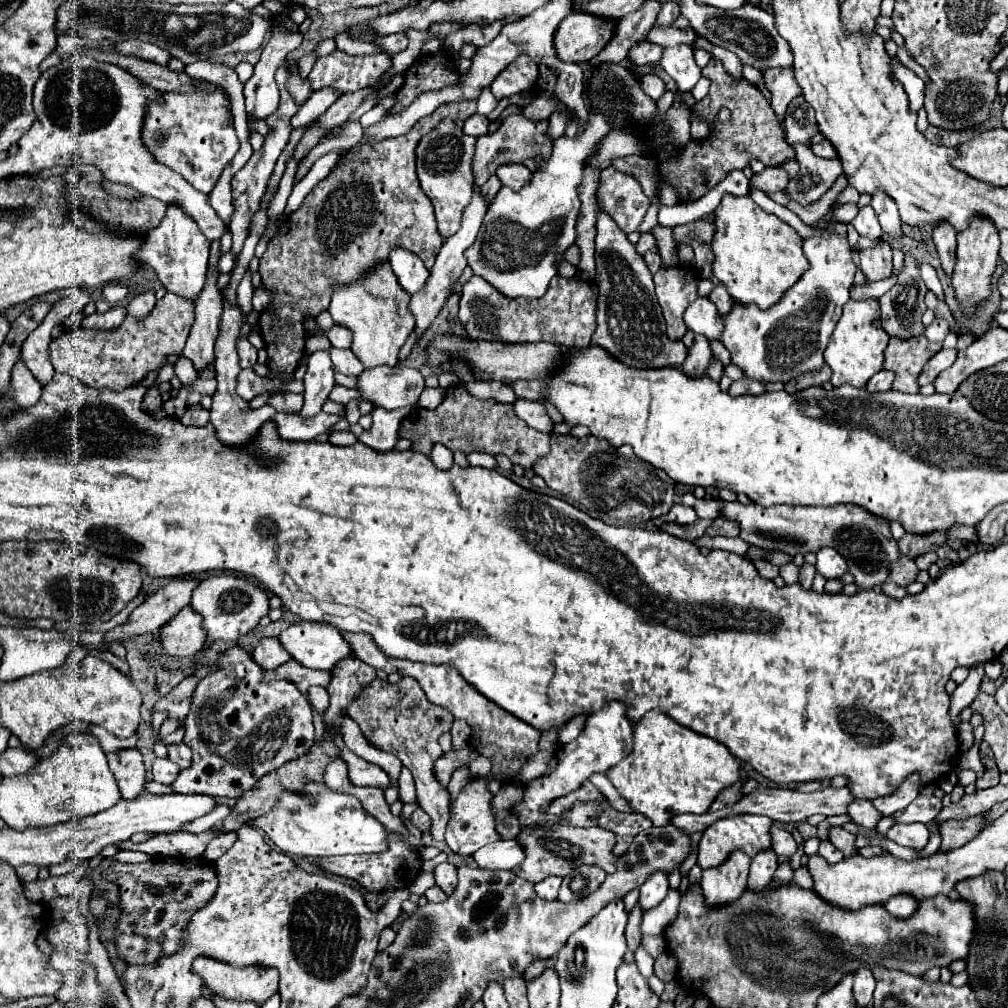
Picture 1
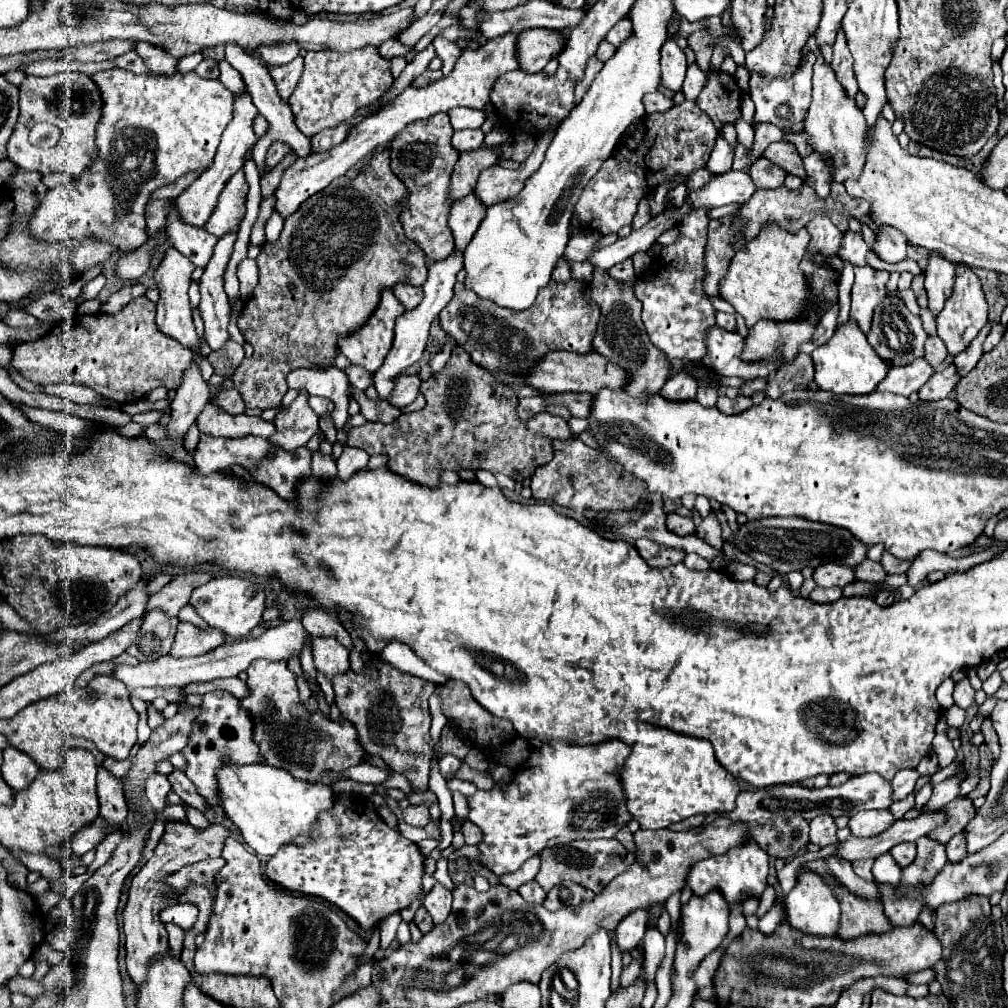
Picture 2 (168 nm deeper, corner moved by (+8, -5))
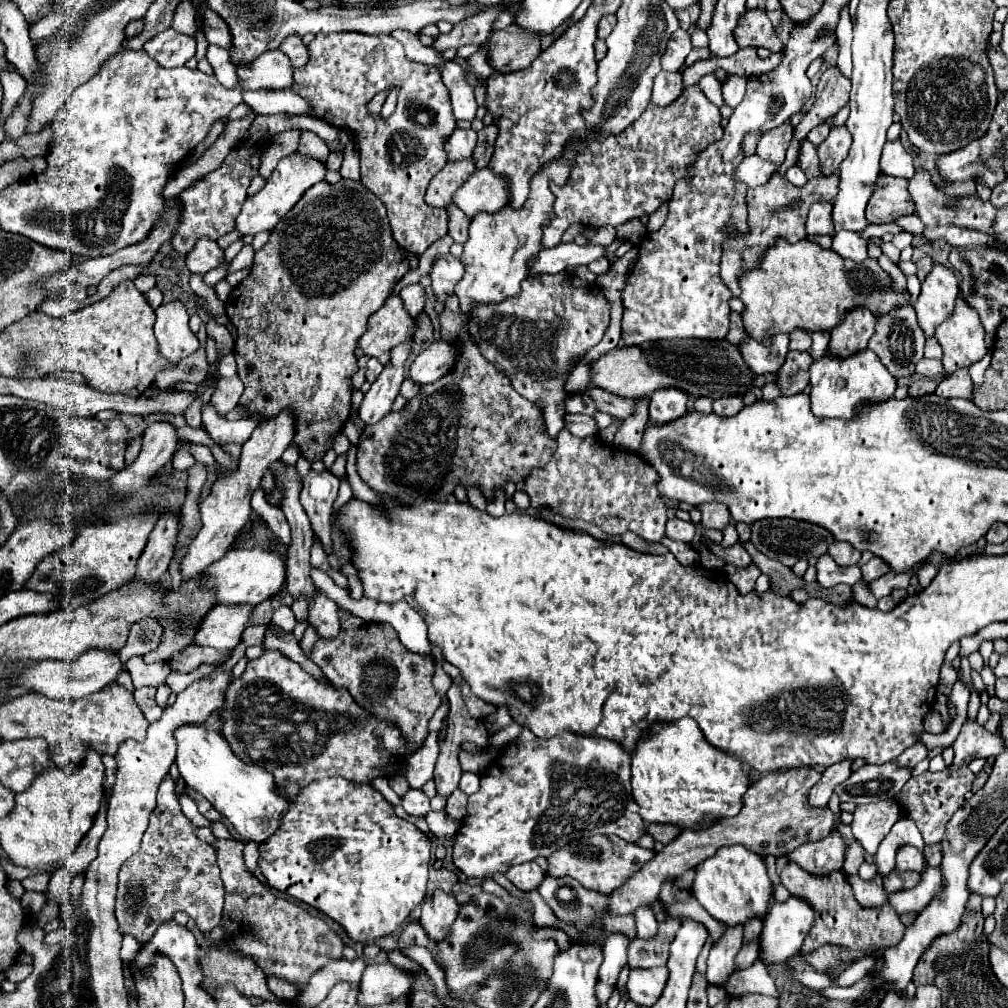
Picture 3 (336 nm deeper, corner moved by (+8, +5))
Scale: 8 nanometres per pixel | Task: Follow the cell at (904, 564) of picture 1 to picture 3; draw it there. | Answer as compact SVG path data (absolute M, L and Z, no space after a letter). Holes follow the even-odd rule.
M838 541L834 547L830 547L830 555L834 559L838 559L840 565L858 565L858 561L862 557L862 553L846 541Z

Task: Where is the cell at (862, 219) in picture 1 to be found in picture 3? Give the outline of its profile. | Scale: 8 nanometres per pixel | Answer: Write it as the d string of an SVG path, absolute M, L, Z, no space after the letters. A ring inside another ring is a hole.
M838 231L834 235L834 243L832 243L832 249L842 255L842 257L848 257L852 261L864 261L868 255L866 255L866 241L860 237L860 233L854 233L854 231Z

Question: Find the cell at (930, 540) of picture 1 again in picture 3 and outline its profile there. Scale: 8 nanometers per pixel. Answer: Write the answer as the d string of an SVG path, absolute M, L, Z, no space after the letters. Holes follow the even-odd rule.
M872 557L866 565L862 565L862 577L866 581L874 581L890 571L890 565L882 557Z

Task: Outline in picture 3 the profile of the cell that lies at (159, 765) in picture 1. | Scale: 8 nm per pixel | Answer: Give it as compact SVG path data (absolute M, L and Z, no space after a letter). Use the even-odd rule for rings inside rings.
M170 773L158 787L158 807L150 815L142 847L122 865L118 879L116 917L120 931L132 933L140 943L150 941L154 929L162 921L170 921L176 911L186 911L202 933L212 931L220 923L224 885L216 865L216 851L194 835L194 825L180 809Z

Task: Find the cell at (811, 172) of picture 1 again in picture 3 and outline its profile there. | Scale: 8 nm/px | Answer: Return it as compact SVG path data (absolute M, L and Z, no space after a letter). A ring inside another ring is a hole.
M832 127L826 141L822 141L818 149L818 159L822 167L822 177L828 177L840 169L840 163L848 157L852 145L852 137L846 127Z

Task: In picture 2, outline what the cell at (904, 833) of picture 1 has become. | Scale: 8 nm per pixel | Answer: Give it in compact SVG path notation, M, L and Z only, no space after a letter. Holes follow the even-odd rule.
M898 843L890 849L890 855L900 867L908 867L916 857L916 843Z

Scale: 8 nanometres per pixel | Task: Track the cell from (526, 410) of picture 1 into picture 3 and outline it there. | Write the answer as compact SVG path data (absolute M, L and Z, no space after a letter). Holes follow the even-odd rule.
M566 413L564 415L566 429L576 437L588 437L598 435L598 425L590 415L578 415L578 413Z

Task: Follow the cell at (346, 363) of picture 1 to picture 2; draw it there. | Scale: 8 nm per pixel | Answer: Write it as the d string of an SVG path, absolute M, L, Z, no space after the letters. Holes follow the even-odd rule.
M350 365L348 369L344 369L348 379L350 379L350 385L354 385L356 389L360 391L366 391L370 385L372 385L372 373L366 371L364 367L358 367L358 365Z

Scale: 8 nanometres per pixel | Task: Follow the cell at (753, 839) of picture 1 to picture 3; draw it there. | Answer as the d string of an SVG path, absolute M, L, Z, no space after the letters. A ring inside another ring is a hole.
M744 845L720 847L712 857L696 867L692 893L712 917L732 927L738 923L746 923L746 919L752 915L766 915L768 899L772 895L772 883L766 875L766 865L760 855L746 849Z

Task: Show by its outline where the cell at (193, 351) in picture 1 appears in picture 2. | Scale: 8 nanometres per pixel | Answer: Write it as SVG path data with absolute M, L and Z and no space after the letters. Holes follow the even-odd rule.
M194 353L194 363L192 367L184 373L184 381L180 385L180 389L176 391L174 401L170 403L170 421L166 425L168 437L174 441L182 441L186 431L190 429L190 425L194 423L198 411L202 411L202 407L210 401L210 389L208 383L202 379L196 359L200 359L200 353Z

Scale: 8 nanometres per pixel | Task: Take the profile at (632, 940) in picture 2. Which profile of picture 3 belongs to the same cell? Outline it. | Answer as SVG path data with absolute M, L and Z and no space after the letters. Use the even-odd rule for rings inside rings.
M612 933L604 941L604 961L600 967L600 981L598 981L598 1001L600 1005L608 1001L612 985L618 981L618 975L628 959L628 945L630 937L624 933Z

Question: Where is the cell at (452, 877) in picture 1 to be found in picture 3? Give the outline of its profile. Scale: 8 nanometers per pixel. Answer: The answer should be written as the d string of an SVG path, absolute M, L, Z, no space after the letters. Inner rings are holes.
M436 889L434 895L422 903L420 921L426 927L430 939L440 941L442 937L446 937L446 933L450 933L450 925L456 915L458 915L458 901L454 899L454 895Z

